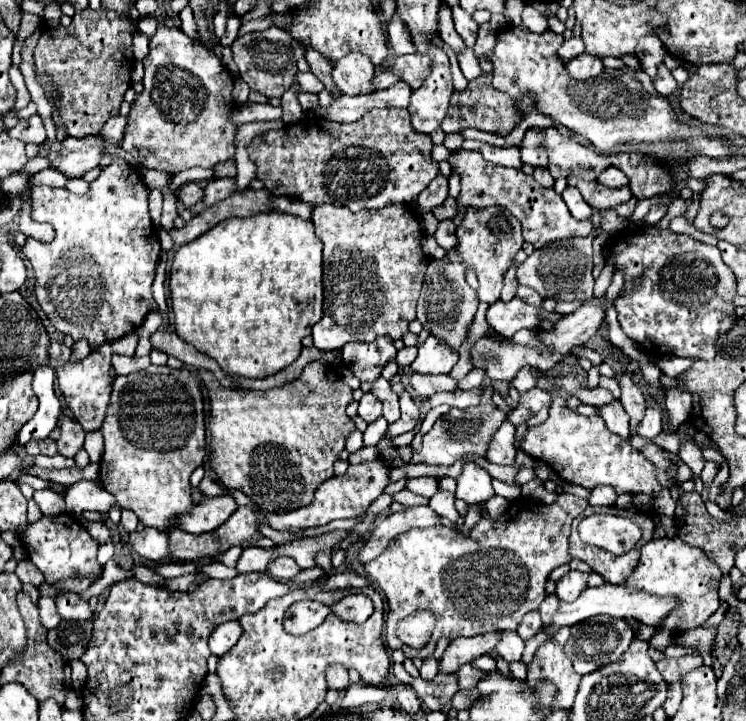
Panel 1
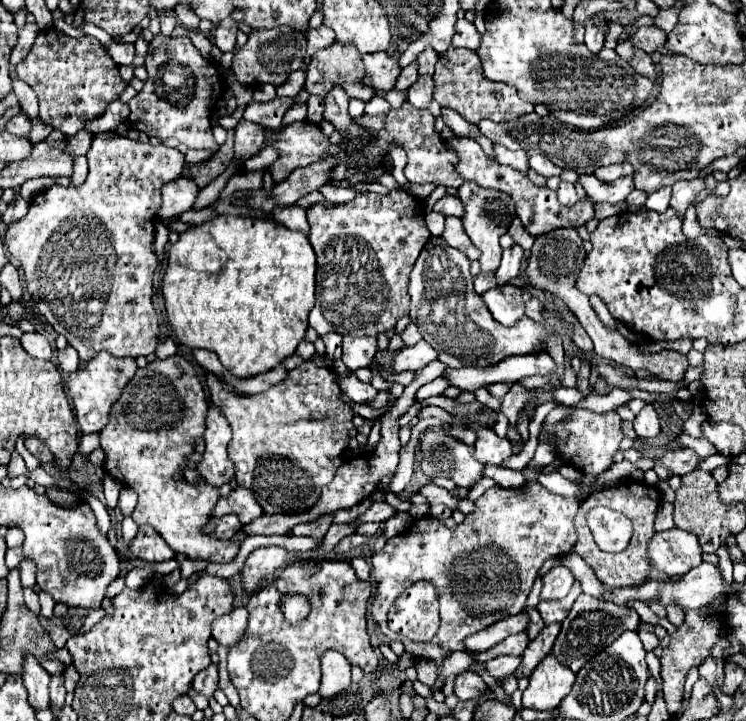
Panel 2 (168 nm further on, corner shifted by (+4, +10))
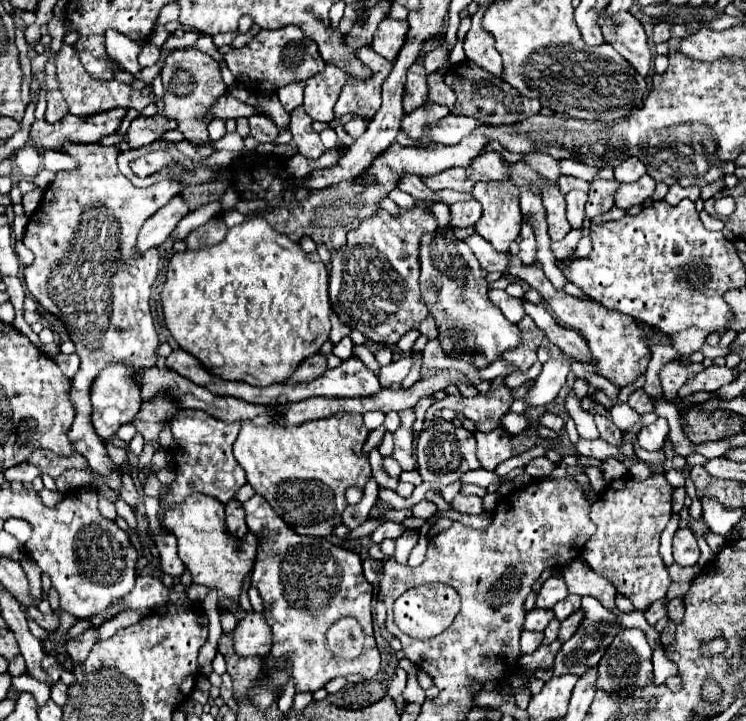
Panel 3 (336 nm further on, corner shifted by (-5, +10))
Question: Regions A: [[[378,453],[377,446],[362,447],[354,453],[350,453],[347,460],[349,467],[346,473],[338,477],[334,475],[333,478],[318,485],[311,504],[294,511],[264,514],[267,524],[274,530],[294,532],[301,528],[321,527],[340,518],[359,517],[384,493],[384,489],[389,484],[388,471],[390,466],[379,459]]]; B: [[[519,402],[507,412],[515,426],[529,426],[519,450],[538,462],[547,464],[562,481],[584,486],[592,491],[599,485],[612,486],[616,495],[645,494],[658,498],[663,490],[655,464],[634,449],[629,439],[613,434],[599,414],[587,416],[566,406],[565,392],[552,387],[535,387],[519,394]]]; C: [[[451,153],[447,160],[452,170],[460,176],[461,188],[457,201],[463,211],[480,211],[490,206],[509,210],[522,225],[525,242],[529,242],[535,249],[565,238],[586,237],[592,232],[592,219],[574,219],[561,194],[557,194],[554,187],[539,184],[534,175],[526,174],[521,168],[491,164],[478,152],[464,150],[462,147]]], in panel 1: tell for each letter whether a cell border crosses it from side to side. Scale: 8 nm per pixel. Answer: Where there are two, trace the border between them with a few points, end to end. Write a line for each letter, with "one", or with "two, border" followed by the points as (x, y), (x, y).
A: two, border (379, 459), (364, 461), (349, 465)
B: two, border (547, 388), (547, 393), (551, 399), (547, 417), (542, 423), (530, 427)
C: one

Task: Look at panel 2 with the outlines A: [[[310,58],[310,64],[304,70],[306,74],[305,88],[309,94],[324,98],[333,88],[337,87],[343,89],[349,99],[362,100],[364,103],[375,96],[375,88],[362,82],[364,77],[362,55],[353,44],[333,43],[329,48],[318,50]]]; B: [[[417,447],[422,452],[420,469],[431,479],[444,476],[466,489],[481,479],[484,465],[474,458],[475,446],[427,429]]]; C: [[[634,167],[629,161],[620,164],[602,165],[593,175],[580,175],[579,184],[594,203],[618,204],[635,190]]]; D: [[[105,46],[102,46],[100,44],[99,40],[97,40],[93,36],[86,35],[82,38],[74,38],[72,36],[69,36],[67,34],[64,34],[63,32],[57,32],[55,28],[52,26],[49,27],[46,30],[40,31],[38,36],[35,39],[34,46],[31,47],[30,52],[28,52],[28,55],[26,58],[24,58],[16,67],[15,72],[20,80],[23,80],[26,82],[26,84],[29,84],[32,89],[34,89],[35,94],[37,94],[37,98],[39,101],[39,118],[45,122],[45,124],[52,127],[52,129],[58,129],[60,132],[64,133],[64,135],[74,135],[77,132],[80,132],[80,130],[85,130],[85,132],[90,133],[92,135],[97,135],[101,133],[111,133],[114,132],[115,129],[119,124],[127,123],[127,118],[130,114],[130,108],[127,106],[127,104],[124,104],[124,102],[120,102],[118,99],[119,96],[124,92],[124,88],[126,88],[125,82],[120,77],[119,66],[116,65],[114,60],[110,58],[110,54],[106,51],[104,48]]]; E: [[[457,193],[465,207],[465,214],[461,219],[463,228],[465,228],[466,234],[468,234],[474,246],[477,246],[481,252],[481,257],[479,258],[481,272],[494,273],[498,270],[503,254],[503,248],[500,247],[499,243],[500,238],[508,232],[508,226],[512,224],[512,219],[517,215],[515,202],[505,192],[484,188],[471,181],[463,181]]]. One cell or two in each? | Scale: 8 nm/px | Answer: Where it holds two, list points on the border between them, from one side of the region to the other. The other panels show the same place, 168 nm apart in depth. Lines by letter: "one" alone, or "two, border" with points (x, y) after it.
A: one
B: one
C: two, border (593, 175), (602, 181), (612, 181), (617, 177), (626, 175), (632, 176)
D: two, border (117, 99), (114, 99), (101, 115), (91, 120), (84, 129)
E: one

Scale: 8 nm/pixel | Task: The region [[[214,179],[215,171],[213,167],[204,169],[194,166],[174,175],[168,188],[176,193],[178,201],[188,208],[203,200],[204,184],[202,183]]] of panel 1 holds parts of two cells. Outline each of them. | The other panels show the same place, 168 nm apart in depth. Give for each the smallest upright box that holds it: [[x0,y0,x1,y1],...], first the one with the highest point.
[[168,166,215,193],[177,182,204,208]]

